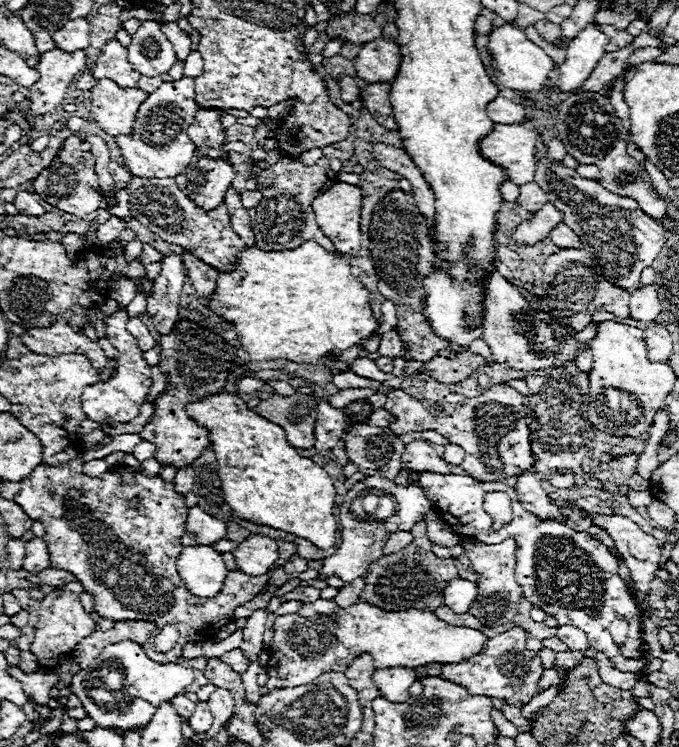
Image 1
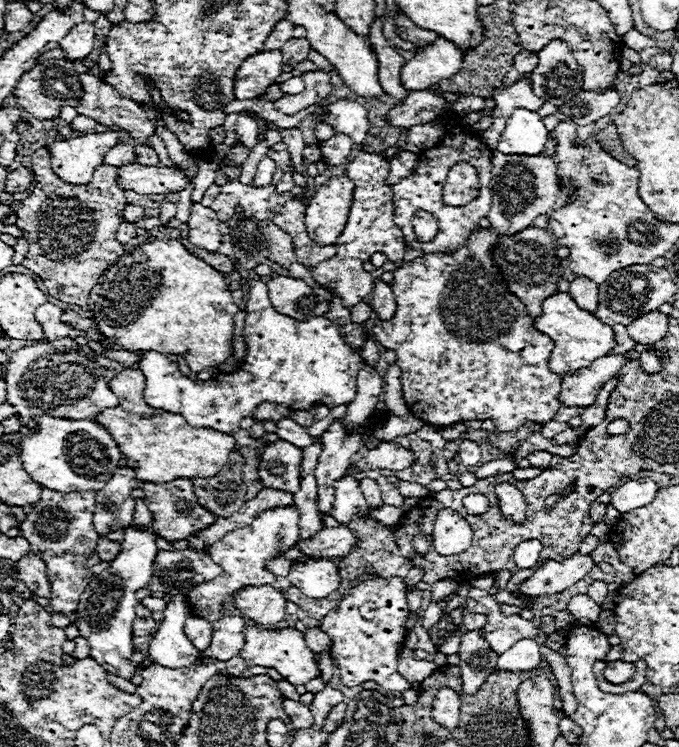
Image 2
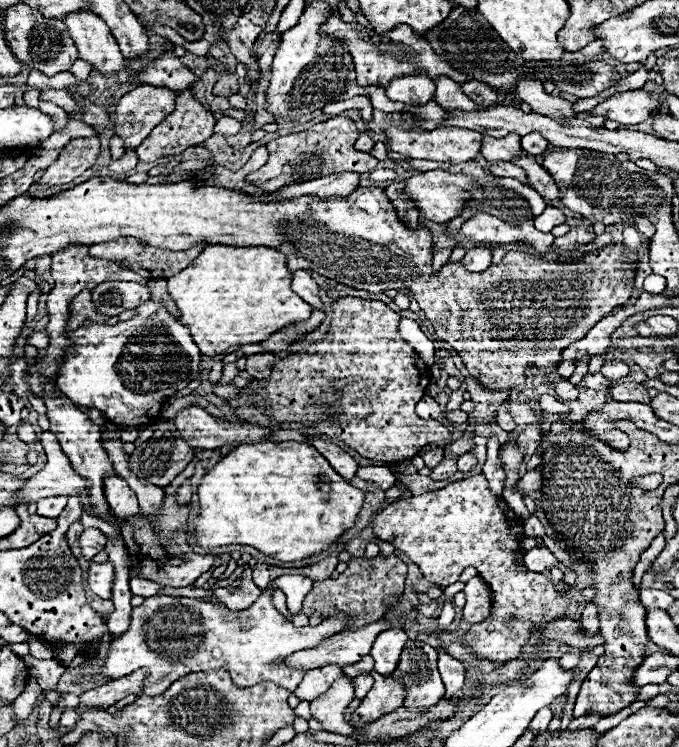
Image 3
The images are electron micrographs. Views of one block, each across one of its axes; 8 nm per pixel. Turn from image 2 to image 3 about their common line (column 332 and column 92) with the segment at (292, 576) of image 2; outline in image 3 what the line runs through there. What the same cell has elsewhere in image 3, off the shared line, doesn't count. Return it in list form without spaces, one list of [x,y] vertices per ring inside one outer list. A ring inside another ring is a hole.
[[[90,562],[88,586],[96,596],[110,600],[112,598],[112,564],[110,562],[104,562],[104,564]]]

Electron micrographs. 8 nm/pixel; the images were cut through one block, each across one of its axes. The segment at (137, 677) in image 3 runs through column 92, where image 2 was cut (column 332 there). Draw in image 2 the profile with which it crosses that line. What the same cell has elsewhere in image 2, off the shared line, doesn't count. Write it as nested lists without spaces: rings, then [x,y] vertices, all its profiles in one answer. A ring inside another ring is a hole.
[[[326,686],[324,690],[320,690],[320,692],[314,694],[314,700],[310,704],[310,710],[312,710],[312,716],[314,716],[314,728],[316,730],[322,730],[322,724],[324,724],[328,712],[338,702],[344,702],[344,694],[340,690],[334,690],[334,688],[328,688]]]

